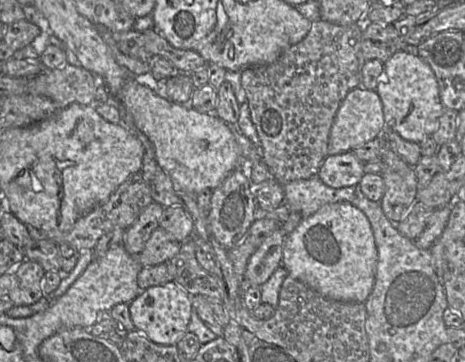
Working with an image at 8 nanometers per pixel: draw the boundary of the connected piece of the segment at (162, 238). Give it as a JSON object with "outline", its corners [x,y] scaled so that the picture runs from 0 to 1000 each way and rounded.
{"outline":[[[340,627],[312,674],[308,693],[295,707],[303,738],[323,738],[359,727],[383,702],[389,671]]]}

